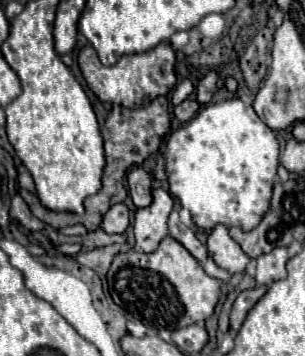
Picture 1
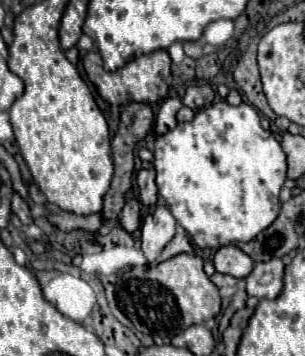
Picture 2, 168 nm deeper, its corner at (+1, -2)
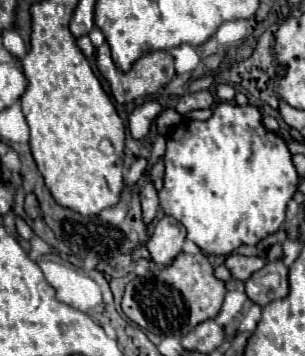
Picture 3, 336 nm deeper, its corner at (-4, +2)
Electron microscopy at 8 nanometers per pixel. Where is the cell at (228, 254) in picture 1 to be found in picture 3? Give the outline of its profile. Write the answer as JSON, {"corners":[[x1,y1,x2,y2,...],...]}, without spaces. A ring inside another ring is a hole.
{"corners":[[230,254,226,258,226,268,230,270,230,274,242,282,246,282,250,278,250,274,254,274,256,270,260,270,264,266,262,258,252,258,252,256,240,256,240,254]]}

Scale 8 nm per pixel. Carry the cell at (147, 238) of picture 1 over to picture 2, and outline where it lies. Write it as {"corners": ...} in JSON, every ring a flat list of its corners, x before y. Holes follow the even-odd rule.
{"corners":[[157,208,153,214,147,214,141,224,141,242,143,254,149,262,153,262,161,250,175,236,175,218,169,208]]}

